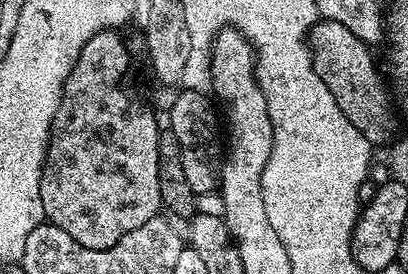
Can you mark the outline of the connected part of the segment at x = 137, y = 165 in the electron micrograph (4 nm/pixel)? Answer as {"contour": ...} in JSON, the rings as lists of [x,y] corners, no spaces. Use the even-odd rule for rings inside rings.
{"contour":[[[106,29],[93,35],[93,39],[81,47],[81,55],[63,84],[39,184],[44,218],[77,239],[81,247],[90,249],[113,247],[113,243],[125,239],[129,231],[137,231],[137,227],[149,223],[149,219],[160,216],[163,203],[159,178],[161,126],[154,111],[134,101],[123,86],[127,81],[127,68],[131,65],[131,53],[121,34]]]}

